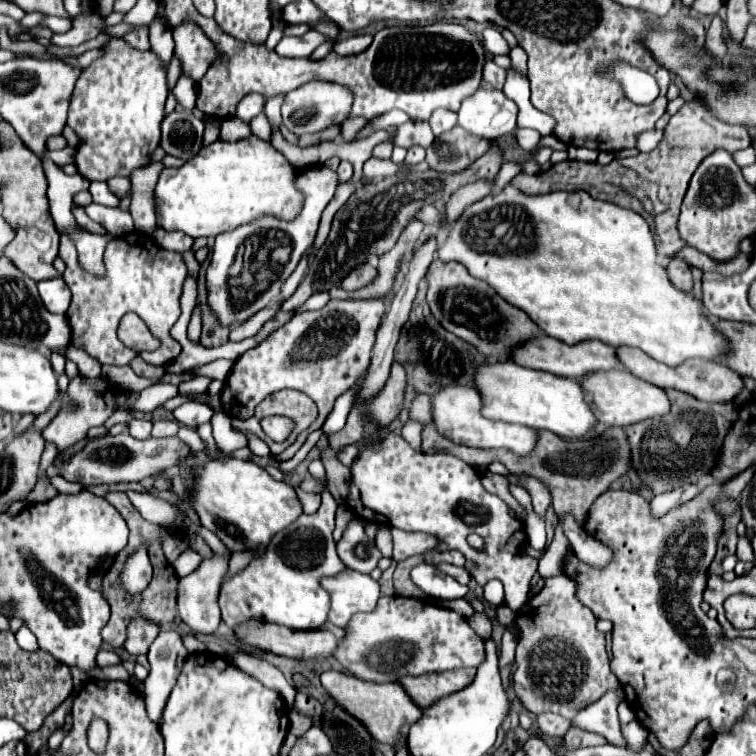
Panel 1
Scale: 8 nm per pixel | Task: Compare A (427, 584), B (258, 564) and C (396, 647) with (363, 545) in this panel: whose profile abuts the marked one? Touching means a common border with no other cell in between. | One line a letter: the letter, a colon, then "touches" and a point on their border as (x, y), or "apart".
A: apart
B: touches (338, 556)
C: apart

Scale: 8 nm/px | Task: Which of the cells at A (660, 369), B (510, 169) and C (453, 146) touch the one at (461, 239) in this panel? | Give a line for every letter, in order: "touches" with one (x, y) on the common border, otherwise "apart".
A: touches (664, 362)
B: touches (501, 189)
C: apart

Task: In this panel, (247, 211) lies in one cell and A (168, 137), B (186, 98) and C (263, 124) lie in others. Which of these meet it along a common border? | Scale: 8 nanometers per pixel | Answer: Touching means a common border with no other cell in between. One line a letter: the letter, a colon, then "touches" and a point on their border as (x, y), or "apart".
A: touches (194, 155)
B: apart
C: touches (260, 137)

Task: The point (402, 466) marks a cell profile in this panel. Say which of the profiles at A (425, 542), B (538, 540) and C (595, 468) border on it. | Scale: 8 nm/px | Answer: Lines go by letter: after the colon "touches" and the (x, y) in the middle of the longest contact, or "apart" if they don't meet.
A: touches (417, 531)
B: touches (525, 532)
C: touches (456, 457)

